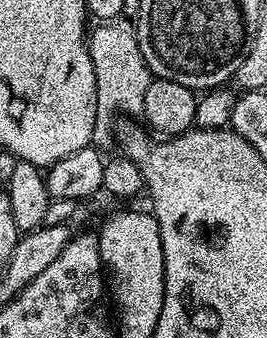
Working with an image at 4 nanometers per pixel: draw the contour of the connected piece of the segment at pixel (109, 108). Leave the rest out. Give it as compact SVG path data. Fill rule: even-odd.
M121 17L99 24L89 36L89 51L96 77L96 115L95 127L92 130L92 143L104 149L110 139L112 141L112 125L118 113L137 116L141 114L144 95L152 80L152 74L141 57L141 49L137 43L135 24Z

